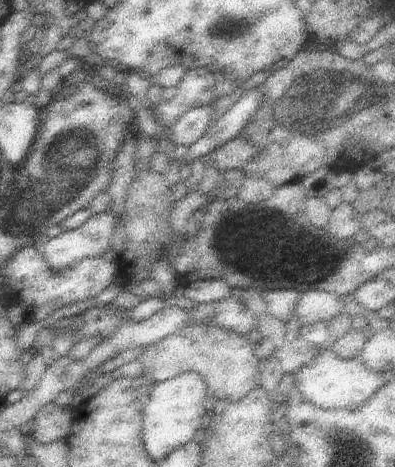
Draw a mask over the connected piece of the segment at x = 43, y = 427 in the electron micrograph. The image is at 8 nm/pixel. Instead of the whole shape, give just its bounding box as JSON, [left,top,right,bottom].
[33,402,74,445]

